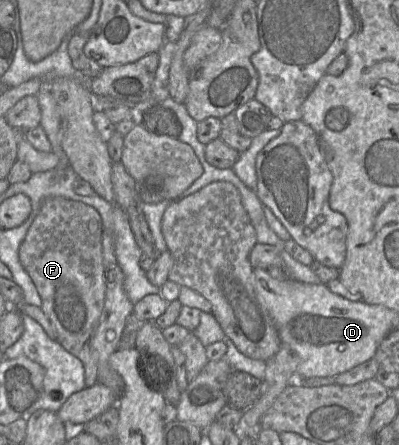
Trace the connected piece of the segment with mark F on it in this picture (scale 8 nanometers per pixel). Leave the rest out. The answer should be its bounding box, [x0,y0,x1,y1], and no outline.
[19,197,106,387]

